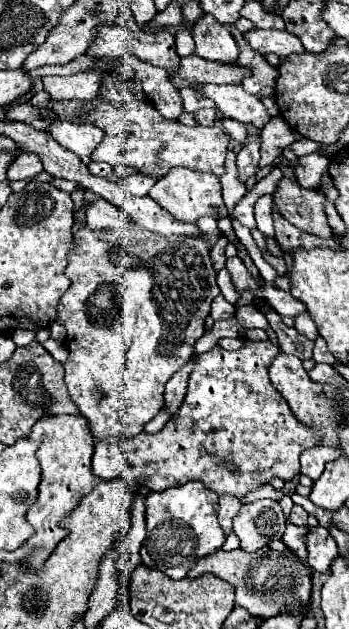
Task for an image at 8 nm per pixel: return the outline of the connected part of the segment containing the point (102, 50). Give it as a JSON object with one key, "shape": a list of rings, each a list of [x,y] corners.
{"shape":[[[98,26],[98,36],[96,40],[90,44],[88,48],[88,56],[96,56],[96,58],[120,58],[122,54],[134,54],[136,58],[140,58],[142,62],[148,62],[152,66],[164,68],[168,74],[176,72],[176,64],[180,64],[180,56],[176,54],[174,48],[174,36],[162,28],[156,34],[146,34],[146,32],[130,32],[126,26]]]}

